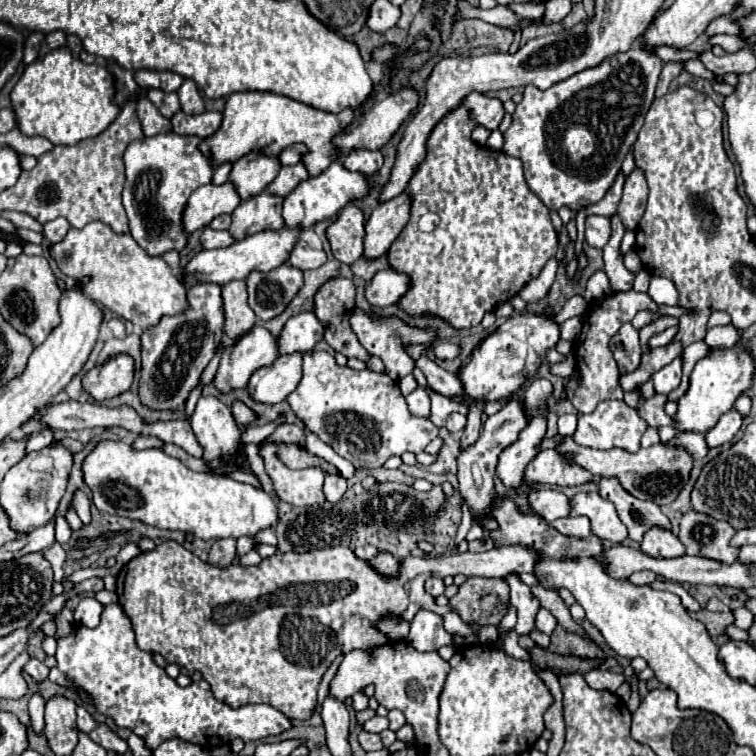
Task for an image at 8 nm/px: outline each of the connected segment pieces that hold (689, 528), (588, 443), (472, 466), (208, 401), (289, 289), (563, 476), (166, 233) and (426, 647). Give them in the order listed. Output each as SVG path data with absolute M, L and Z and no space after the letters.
M689 509L681 519L679 539L687 549L687 555L705 555L723 563L733 563L739 557L739 549L731 545L731 537L737 531L705 513Z
M601 401L593 413L579 415L577 419L577 429L573 433L573 441L591 449L625 449L629 453L635 453L641 449L639 441L641 435L647 429L647 421L641 419L639 411L629 407L625 401Z
M515 397L513 401L507 403L505 409L501 409L499 413L495 413L493 417L489 417L483 425L483 433L479 435L477 443L473 443L471 447L465 447L459 451L457 455L457 465L459 465L459 491L463 495L463 499L469 503L469 507L473 507L473 511L477 511L477 515L481 515L481 511L489 511L489 503L493 503L493 473L497 467L497 457L499 453L517 439L519 431L525 429L527 425L527 417L523 413L521 407L521 399Z
M213 395L199 397L189 423L203 447L205 463L215 471L235 471L233 465L225 463L225 459L237 451L241 433L233 423L229 407Z
M287 263L271 271L253 271L247 277L249 305L261 321L271 321L285 311L301 287L303 271Z
M545 449L529 463L525 479L533 483L577 487L593 481L593 475L581 465L565 459L561 453L557 453L557 449Z
M175 133L169 135L155 135L143 141L133 141L125 151L125 169L127 169L127 183L123 189L123 205L129 219L131 237L143 247L151 257L163 257L167 251L183 251L189 241L189 233L183 227L183 211L187 207L189 195L205 185L211 183L213 177L213 163L211 157L199 149L199 137L181 137Z
M421 609L411 621L411 631L409 631L407 641L417 651L437 651L443 645L451 645L453 635L445 631L441 615Z

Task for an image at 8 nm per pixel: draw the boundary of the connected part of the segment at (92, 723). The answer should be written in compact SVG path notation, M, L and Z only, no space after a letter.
M77 705L77 727L83 731L83 733L89 733L97 727L97 721L85 711L85 707Z

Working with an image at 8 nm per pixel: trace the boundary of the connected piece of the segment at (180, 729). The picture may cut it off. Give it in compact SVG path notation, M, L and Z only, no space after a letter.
M119 603L107 605L101 615L101 623L93 629L83 627L83 625L73 625L73 629L67 637L57 639L57 645L59 645L57 653L55 653L57 667L65 673L67 681L75 689L85 691L93 699L95 709L99 713L103 713L105 717L111 717L117 727L131 729L135 735L139 735L145 741L145 747L151 751L169 739L183 739L187 743L201 745L205 749L213 749L219 745L227 745L235 737L241 737L243 741L257 741L257 739L265 739L269 735L279 735L291 727L291 721L285 715L281 715L281 711L277 711L275 707L245 705L239 709L231 709L229 705L225 705L213 697L211 687L205 679L201 679L199 683L191 683L187 687L179 687L177 681L171 679L163 667L157 667L153 663L149 651L141 651L135 645L135 633L133 633L131 621L121 611Z

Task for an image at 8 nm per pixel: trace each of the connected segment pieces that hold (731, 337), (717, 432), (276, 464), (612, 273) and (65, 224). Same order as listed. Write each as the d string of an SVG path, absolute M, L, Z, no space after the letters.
M733 325L711 327L711 329L707 329L705 343L709 347L733 347L733 343L737 343L739 337L741 337L741 333Z
M731 409L729 413L725 413L725 415L717 421L717 425L711 427L711 429L705 433L707 447L713 449L713 447L719 447L719 445L723 445L723 443L729 443L729 441L737 435L737 431L741 429L741 421L743 421L743 417L741 417L737 411Z
M263 443L261 457L265 459L265 471L275 485L275 495L293 505L323 505L323 475L319 469L289 469L277 455L277 445Z
M617 215L611 217L611 237L607 245L603 247L603 261L605 261L605 273L609 277L609 287L613 293L631 291L635 273L625 269L623 255L621 255L621 239L625 235L625 229L621 227L621 219Z
M61 217L61 219L55 219L55 221L45 223L45 225L43 225L43 235L45 235L45 239L47 239L51 245L55 245L55 243L61 243L61 241L65 239L65 235L67 235L69 229L71 229L69 221L67 221L65 217Z

